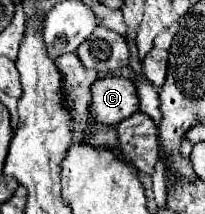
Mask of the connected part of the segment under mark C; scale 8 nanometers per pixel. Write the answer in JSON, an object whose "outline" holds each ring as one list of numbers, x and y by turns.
{"outline":[[119,76,99,78,91,86,91,104,87,110,93,124,117,126,121,120,139,110,135,86,131,86,131,80]]}

